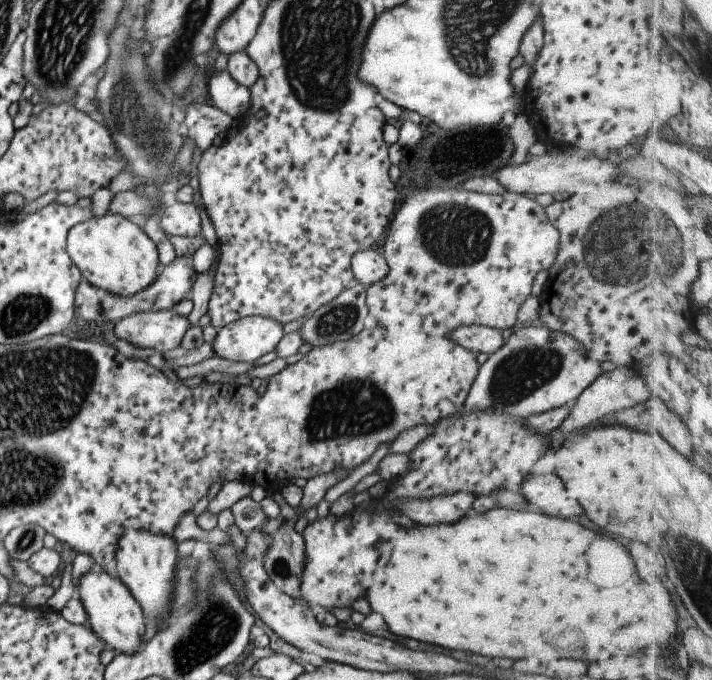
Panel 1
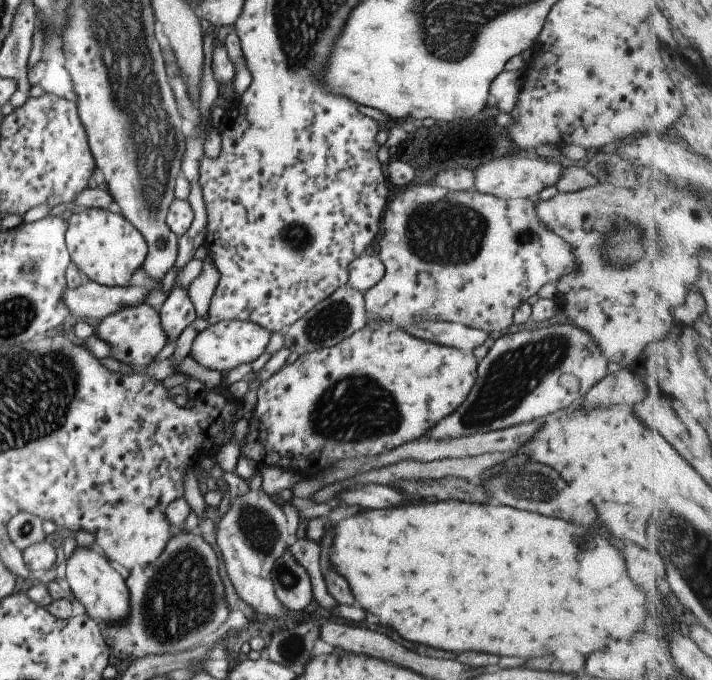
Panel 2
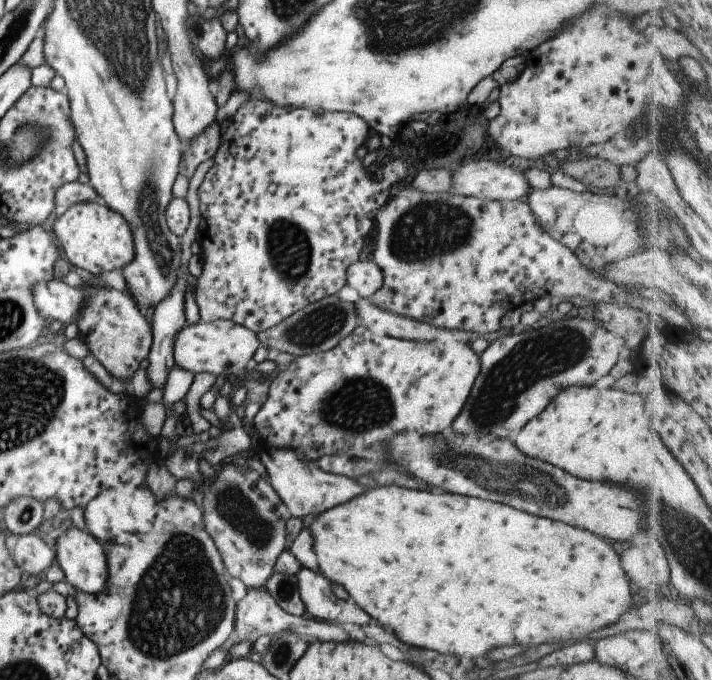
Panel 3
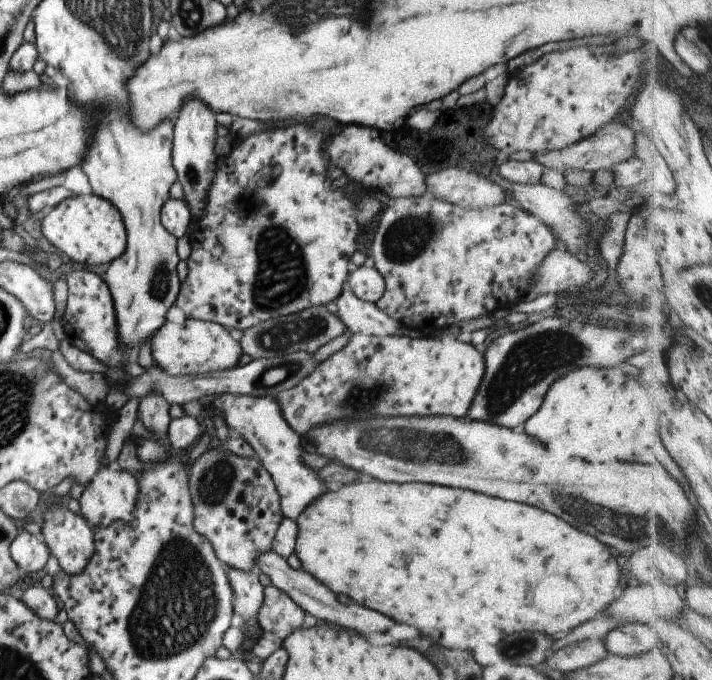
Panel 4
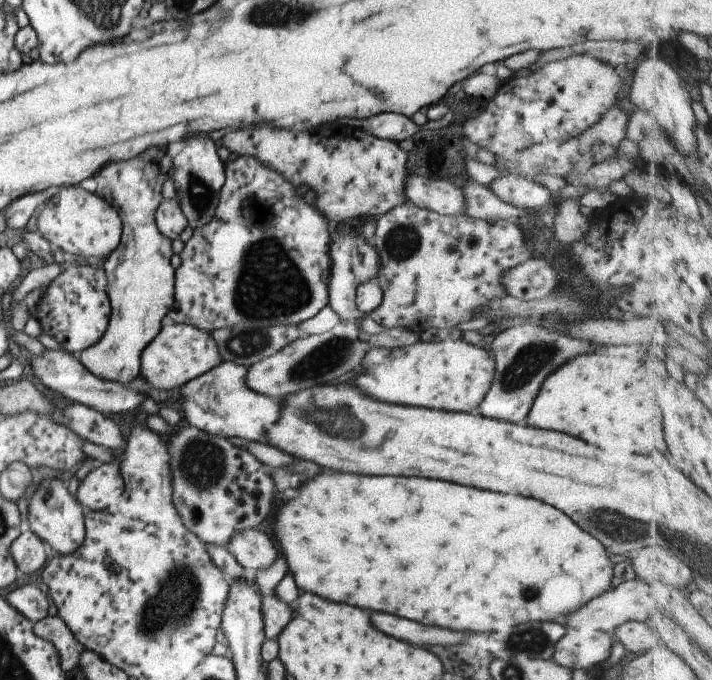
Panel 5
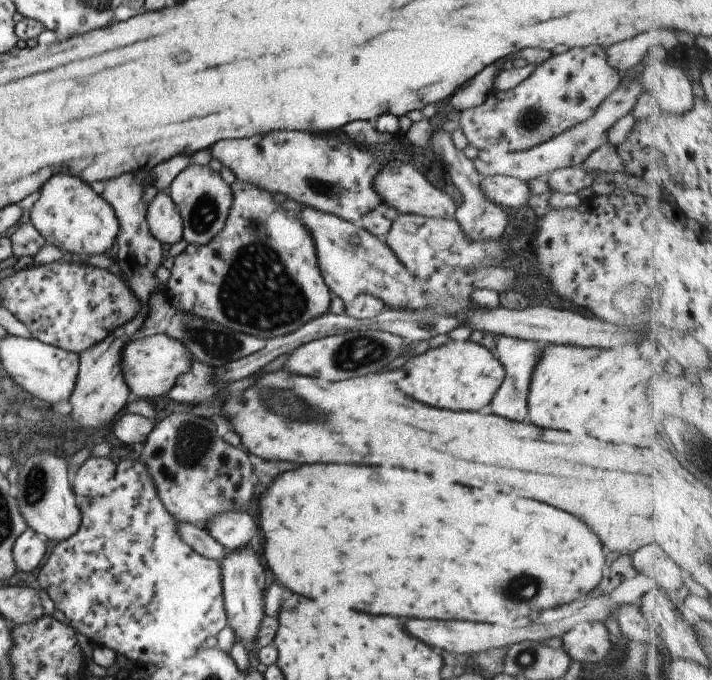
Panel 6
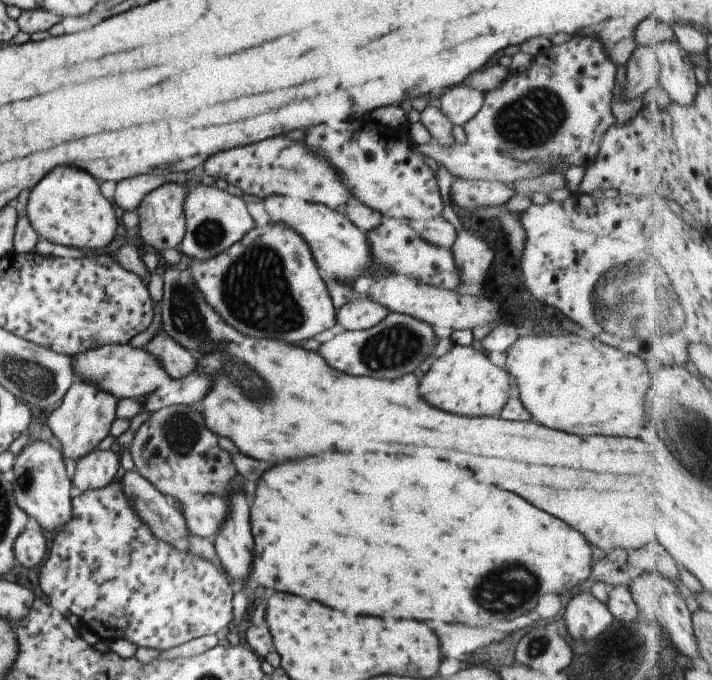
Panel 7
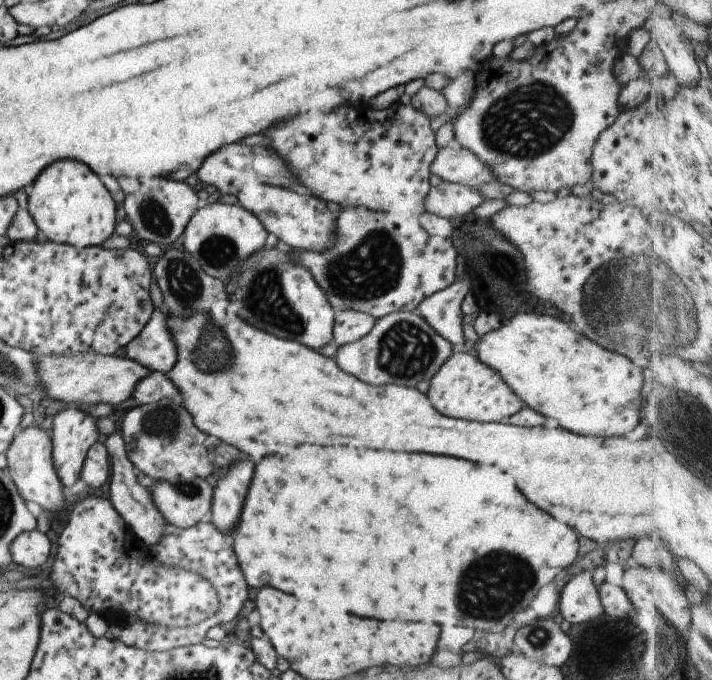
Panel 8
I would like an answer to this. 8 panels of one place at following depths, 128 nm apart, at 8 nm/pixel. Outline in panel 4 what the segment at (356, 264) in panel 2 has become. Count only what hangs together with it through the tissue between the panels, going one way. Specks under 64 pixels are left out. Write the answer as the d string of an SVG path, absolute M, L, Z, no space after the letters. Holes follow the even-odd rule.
M370 263L359 268L351 268L345 285L359 300L375 304L384 289L384 282L381 275Z

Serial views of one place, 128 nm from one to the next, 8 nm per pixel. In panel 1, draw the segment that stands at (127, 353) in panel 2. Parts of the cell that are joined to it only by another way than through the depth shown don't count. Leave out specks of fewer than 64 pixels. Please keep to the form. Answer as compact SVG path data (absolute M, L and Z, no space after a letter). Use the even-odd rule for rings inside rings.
M171 310L139 312L115 322L113 334L136 348L167 352L179 345L189 322Z

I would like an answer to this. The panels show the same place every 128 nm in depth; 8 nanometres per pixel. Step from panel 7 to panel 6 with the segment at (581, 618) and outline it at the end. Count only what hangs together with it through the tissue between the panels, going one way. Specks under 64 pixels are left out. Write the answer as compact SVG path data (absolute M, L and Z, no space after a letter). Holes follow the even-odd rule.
M591 622L589 630L585 632L568 632L562 636L562 650L575 662L599 662L611 648L607 630L600 622Z

